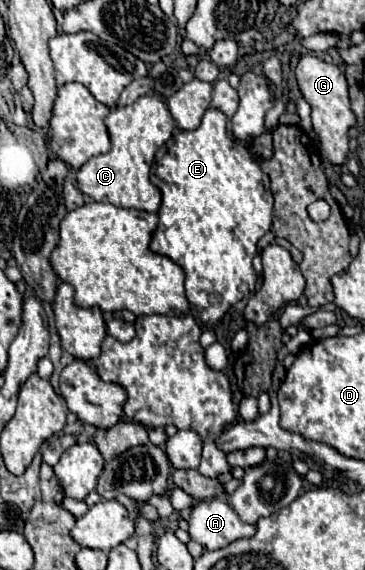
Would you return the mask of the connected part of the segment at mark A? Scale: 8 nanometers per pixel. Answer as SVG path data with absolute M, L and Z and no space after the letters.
M222 498L202 500L192 508L188 534L204 550L218 550L238 538L252 538L256 526L244 524Z

